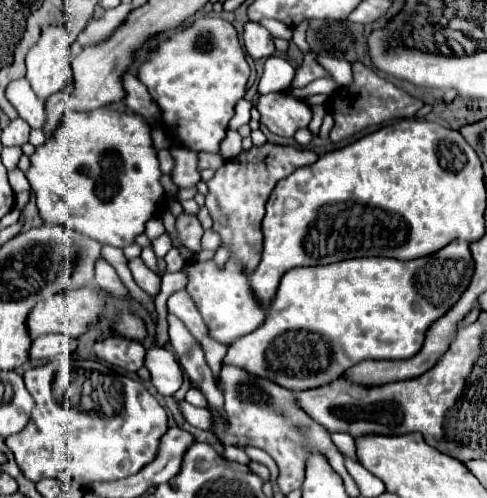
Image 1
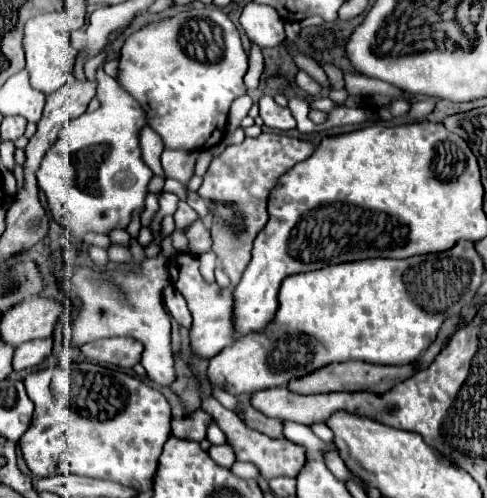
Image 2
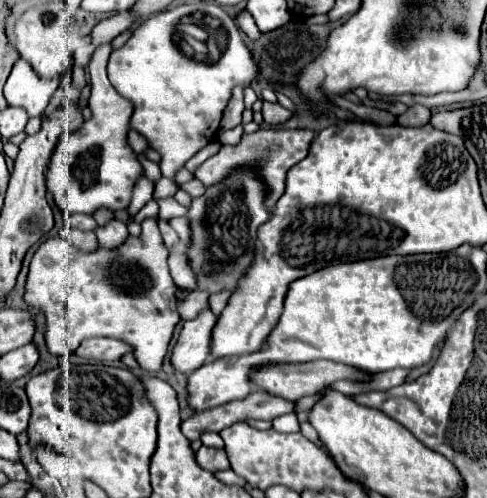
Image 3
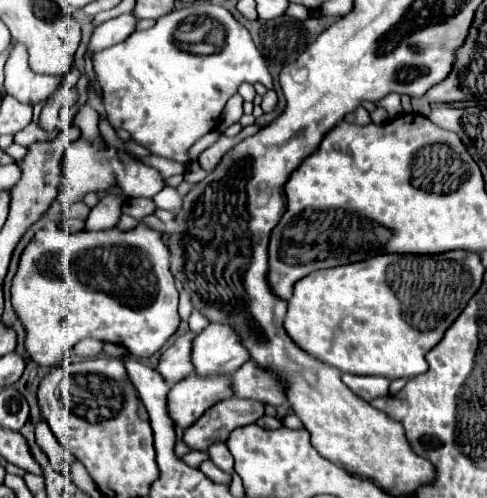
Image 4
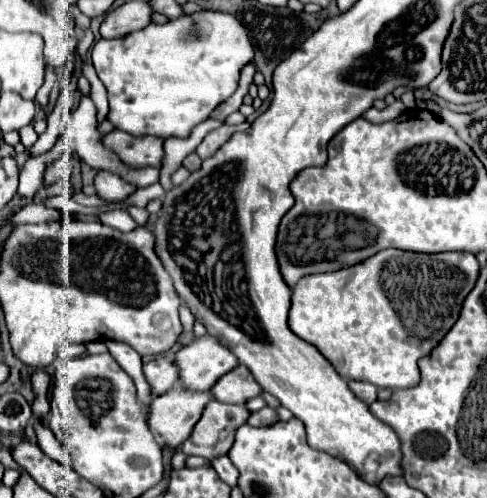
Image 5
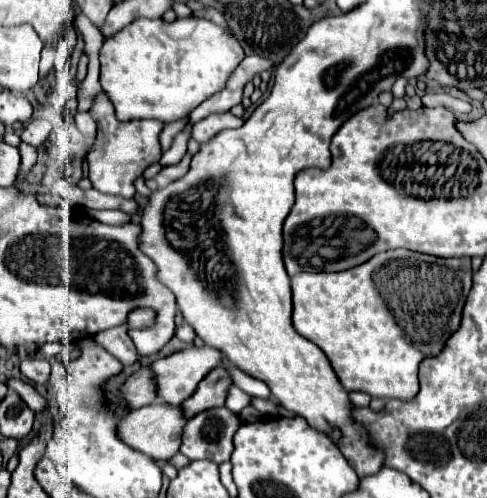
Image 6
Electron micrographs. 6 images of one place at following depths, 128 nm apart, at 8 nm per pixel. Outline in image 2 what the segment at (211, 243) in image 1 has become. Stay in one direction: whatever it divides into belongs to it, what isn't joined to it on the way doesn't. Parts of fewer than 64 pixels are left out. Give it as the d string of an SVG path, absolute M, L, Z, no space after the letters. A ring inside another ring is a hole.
M198 218L194 220L188 230L184 230L184 234L188 236L188 250L192 254L202 254L208 252L212 246L212 238L210 238L210 230L204 226L204 222Z

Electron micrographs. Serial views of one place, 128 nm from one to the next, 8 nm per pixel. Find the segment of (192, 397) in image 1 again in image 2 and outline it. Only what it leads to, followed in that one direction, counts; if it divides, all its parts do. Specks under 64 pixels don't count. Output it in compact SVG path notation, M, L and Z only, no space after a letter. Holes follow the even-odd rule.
M208 396L202 400L202 408L206 412L212 412L212 418L218 422L220 430L226 436L226 442L232 446L236 460L238 462L250 462L260 470L260 478L264 480L272 480L278 476L288 476L288 478L296 478L300 474L300 470L306 466L306 448L300 444L294 444L292 440L286 438L270 438L266 434L260 434L258 430L248 428L240 416L236 416L232 410L224 408L216 398Z

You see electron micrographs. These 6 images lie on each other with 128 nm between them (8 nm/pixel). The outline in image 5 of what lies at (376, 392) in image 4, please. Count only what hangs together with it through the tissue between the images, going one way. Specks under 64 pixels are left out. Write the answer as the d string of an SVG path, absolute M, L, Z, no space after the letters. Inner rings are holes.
M348 382L350 390L364 402L364 404L372 404L376 400L376 388L372 388L372 384L362 384L362 382Z

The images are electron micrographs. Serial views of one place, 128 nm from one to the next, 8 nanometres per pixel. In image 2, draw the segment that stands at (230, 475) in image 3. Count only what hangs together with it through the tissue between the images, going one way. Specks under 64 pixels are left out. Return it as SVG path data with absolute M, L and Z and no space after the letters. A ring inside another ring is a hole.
M232 464L232 474L234 476L238 476L238 478L258 478L258 472L256 472L256 468L252 468L250 464Z

